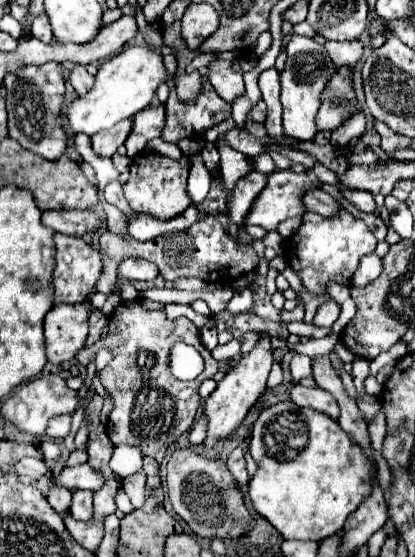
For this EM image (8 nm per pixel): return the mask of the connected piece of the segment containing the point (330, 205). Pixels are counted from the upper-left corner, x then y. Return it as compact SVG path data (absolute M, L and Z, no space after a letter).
M307 189L301 195L301 203L303 203L305 211L313 211L313 213L319 213L323 217L331 217L341 209L341 205L321 189Z

